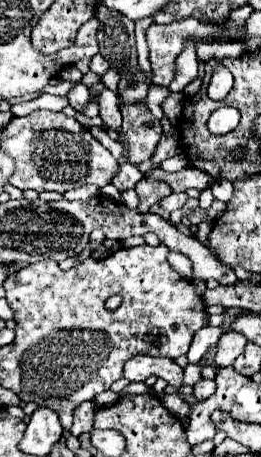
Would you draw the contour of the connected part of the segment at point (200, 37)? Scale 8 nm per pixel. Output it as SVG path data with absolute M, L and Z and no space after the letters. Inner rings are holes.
M182 19L182 21L174 21L170 25L158 25L158 23L152 23L148 29L146 29L146 41L148 41L148 47L150 47L150 63L152 63L152 81L156 85L164 85L168 87L170 81L174 79L176 75L176 57L184 51L186 45L198 45L198 43L228 43L232 41L230 39L230 33L232 29L228 25L210 25L210 23L202 23L198 19ZM214 35L224 35L222 39L214 39Z

